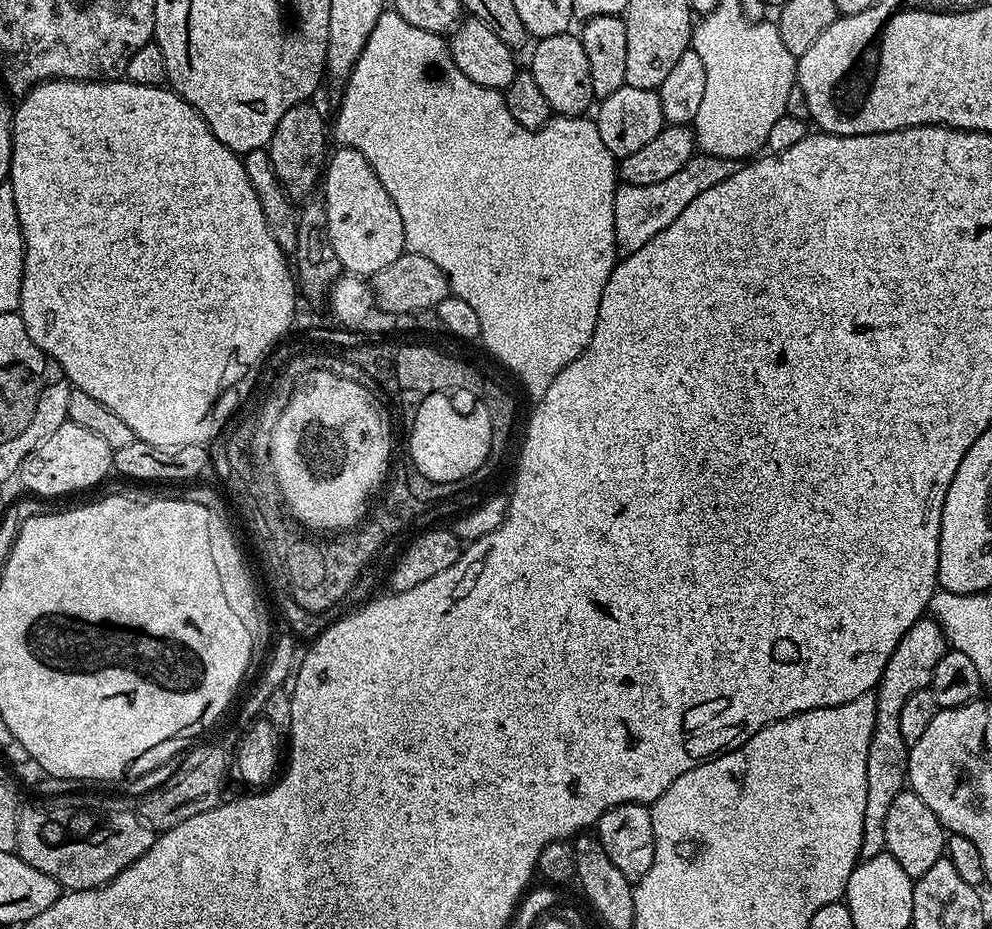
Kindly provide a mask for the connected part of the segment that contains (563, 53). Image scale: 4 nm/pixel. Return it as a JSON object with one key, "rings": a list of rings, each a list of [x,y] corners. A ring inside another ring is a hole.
{"rings":[[[563,32],[557,36],[537,39],[535,44],[531,49],[533,52],[530,71],[534,82],[538,82],[538,90],[542,90],[542,98],[546,98],[546,102],[557,117],[583,117],[587,113],[584,111],[588,107],[589,109],[593,107],[594,97],[590,86],[590,62],[586,58],[586,50],[579,35]]]}

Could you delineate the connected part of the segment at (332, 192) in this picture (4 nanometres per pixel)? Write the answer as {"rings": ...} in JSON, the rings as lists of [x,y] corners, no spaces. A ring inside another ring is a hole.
{"rings":[[[338,150],[331,153],[322,177],[322,203],[328,219],[329,242],[345,273],[372,278],[406,251],[402,214],[398,214],[398,206],[394,206],[390,194],[386,194],[386,186],[378,182],[370,162],[366,162],[360,152]]]}

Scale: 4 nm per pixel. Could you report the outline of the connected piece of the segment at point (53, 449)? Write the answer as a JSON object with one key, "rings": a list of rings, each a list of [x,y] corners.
{"rings":[[[66,422],[26,454],[18,481],[26,491],[36,496],[64,496],[67,492],[80,492],[83,488],[94,487],[107,472],[113,471],[113,451],[106,442],[102,442],[102,438],[90,434],[90,430]]]}

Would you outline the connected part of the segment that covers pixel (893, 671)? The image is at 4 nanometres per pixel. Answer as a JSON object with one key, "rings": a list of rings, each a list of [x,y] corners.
{"rings":[[[927,622],[915,624],[896,643],[894,654],[884,671],[884,677],[875,691],[876,734],[872,737],[872,748],[868,752],[868,790],[866,796],[866,818],[862,822],[862,846],[860,860],[868,860],[886,849],[886,814],[894,798],[905,791],[908,778],[908,750],[902,732],[898,730],[898,714],[902,712],[902,702],[919,688],[931,685],[934,666],[946,651],[943,631],[931,628]]]}

